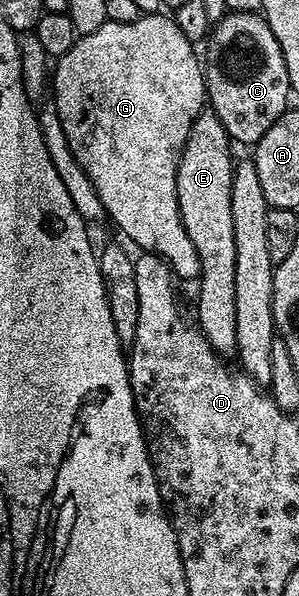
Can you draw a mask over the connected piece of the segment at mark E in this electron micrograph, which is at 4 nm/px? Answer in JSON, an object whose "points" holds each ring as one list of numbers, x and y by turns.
{"points":[[210,110,200,112,193,122,187,145,179,156,179,165,175,171,175,193,179,203,179,213,183,219,185,230,189,234,189,242,197,250,201,258,201,270,197,287,199,287,199,316,197,323,204,338,212,348,220,354,234,353,237,342,237,290,235,289,235,231,233,230,233,206,231,205,231,183,235,173,236,161,231,160,231,135,221,126,221,118]]}

